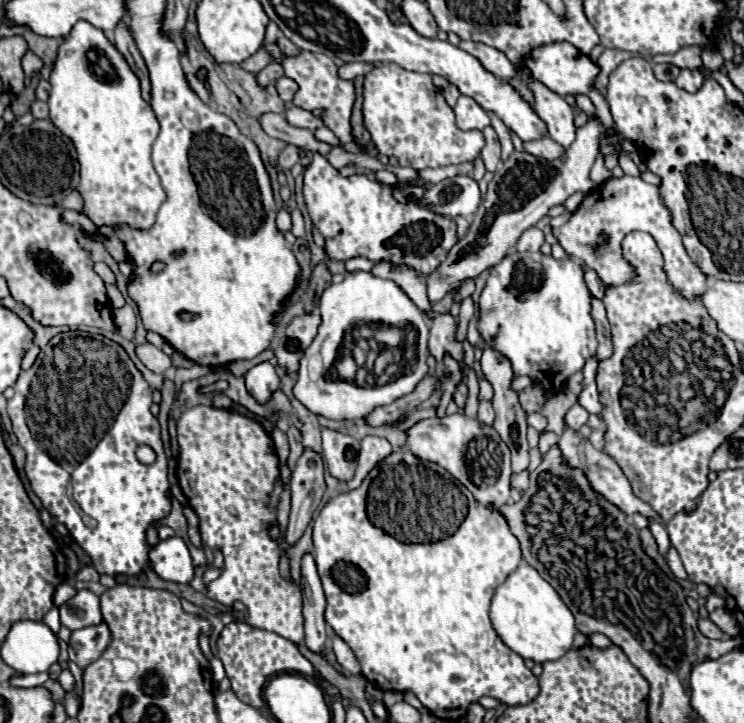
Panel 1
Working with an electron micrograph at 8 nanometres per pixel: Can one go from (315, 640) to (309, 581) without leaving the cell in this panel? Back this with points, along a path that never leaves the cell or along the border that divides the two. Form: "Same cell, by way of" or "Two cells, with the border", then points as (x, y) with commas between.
Same cell, by way of (312, 631), (316, 595)

